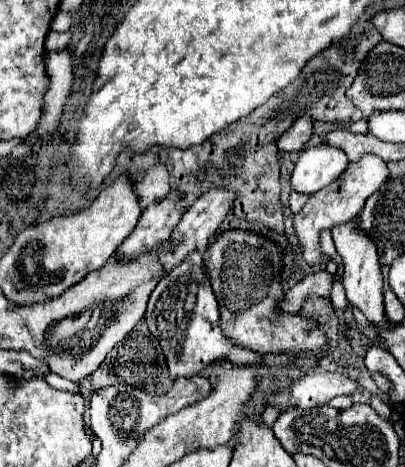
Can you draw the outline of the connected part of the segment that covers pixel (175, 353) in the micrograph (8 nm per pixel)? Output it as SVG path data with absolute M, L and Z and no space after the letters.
M199 252L191 254L191 258L185 258L171 274L167 274L151 292L149 304L145 310L145 320L151 330L151 334L159 340L161 350L167 360L169 376L175 382L177 378L189 378L205 370L217 360L229 360L233 366L265 366L265 358L235 348L221 332L219 328L219 306L215 300L215 294L211 290L203 258Z

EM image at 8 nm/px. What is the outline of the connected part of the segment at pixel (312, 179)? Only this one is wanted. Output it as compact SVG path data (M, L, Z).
M327 144L311 146L299 156L291 176L291 186L295 192L315 194L323 186L339 178L347 164L349 160L343 150Z

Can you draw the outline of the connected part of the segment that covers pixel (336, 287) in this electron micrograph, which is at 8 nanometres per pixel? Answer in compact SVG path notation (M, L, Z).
M335 280L335 282L333 282L333 290L331 290L331 300L333 300L333 306L341 311L344 311L349 307L345 291L343 286L341 285L340 280Z

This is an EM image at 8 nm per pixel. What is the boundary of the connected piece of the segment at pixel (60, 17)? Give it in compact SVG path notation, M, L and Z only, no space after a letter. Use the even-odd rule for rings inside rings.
M67 12L55 14L55 18L51 22L51 30L55 30L55 32L67 32L69 26L71 26L71 14L67 14Z

